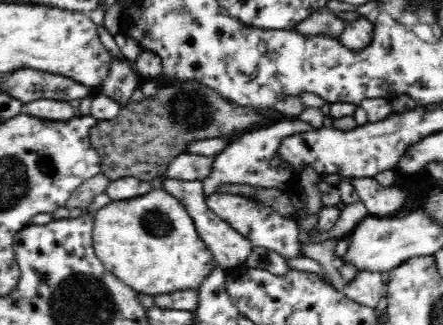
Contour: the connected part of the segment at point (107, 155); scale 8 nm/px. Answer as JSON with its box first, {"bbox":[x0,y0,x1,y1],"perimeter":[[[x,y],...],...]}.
{"bbox":[91,78,283,182],"perimeter":[[[160,78],[155,95],[144,97],[141,105],[145,111],[124,111],[113,119],[98,120],[91,127],[91,147],[101,157],[100,173],[110,182],[123,177],[135,177],[145,182],[163,178],[169,163],[181,155],[189,143],[203,139],[234,138],[283,118],[277,109],[255,110],[229,102],[199,80],[187,82]]]}

